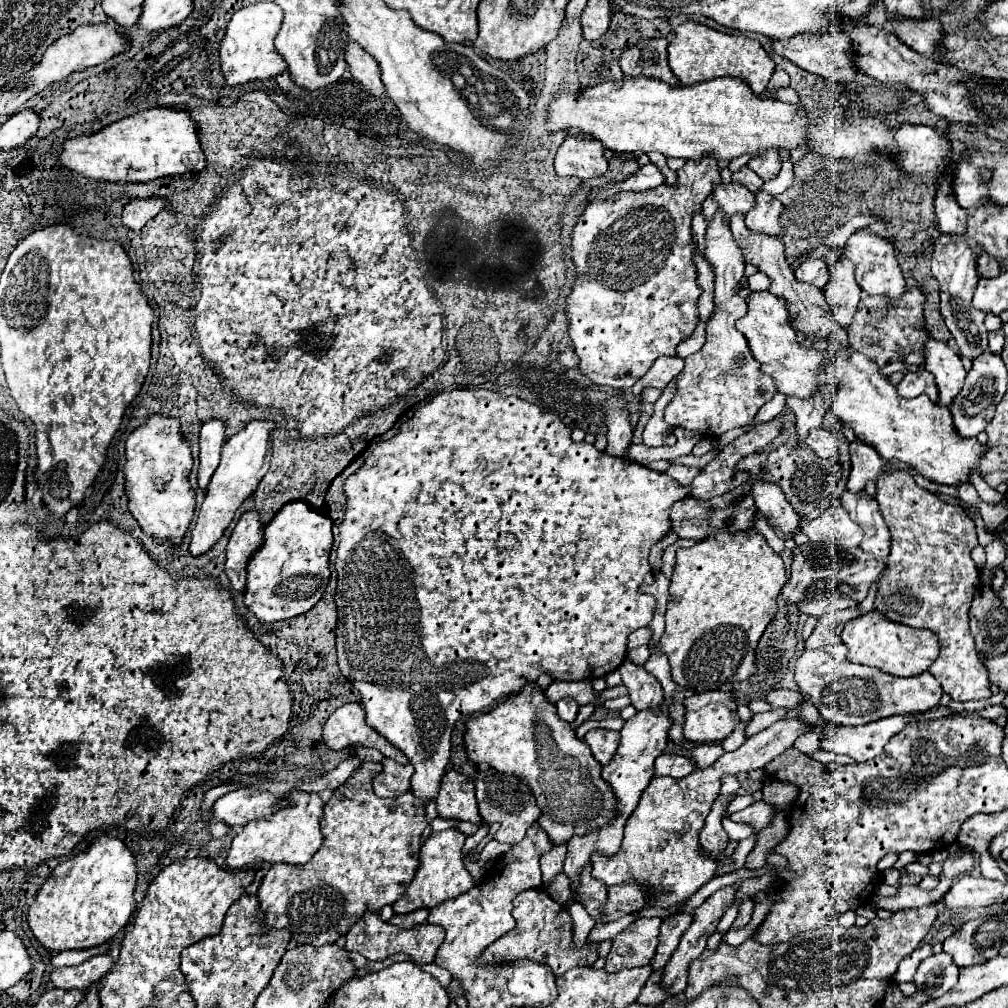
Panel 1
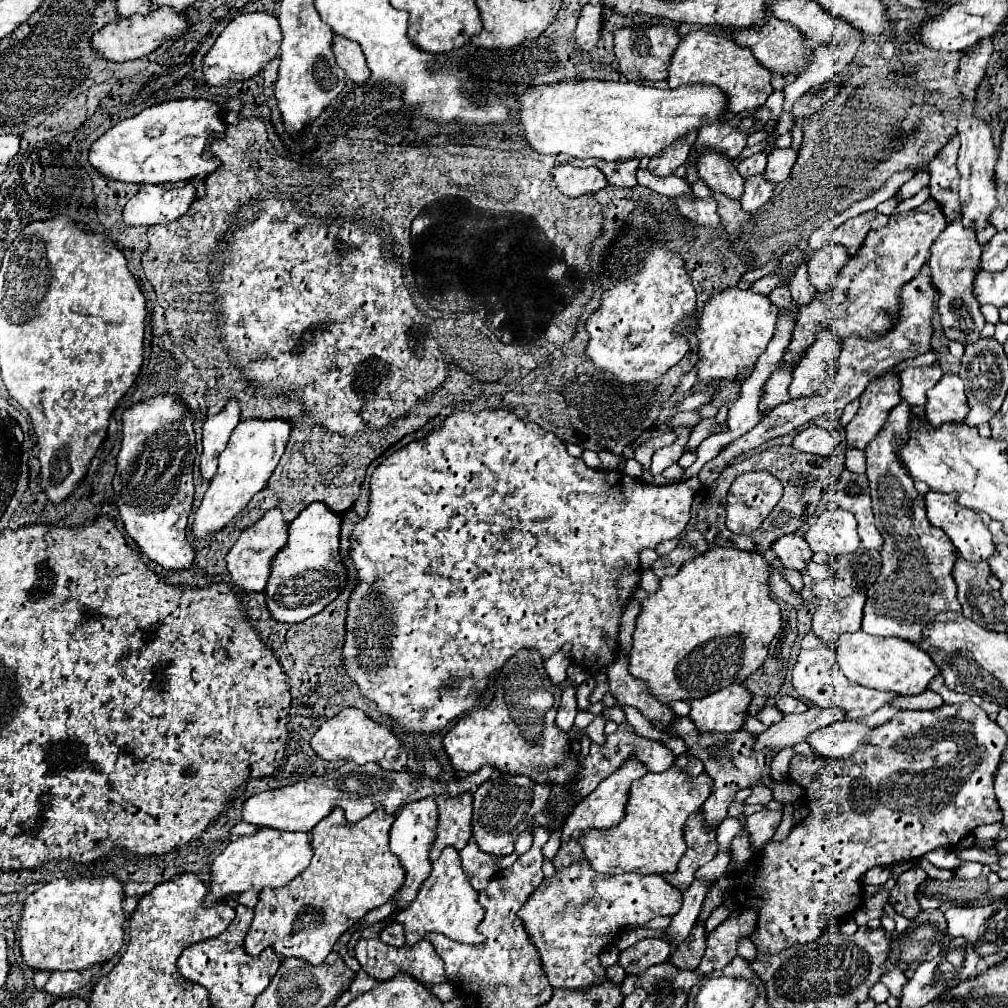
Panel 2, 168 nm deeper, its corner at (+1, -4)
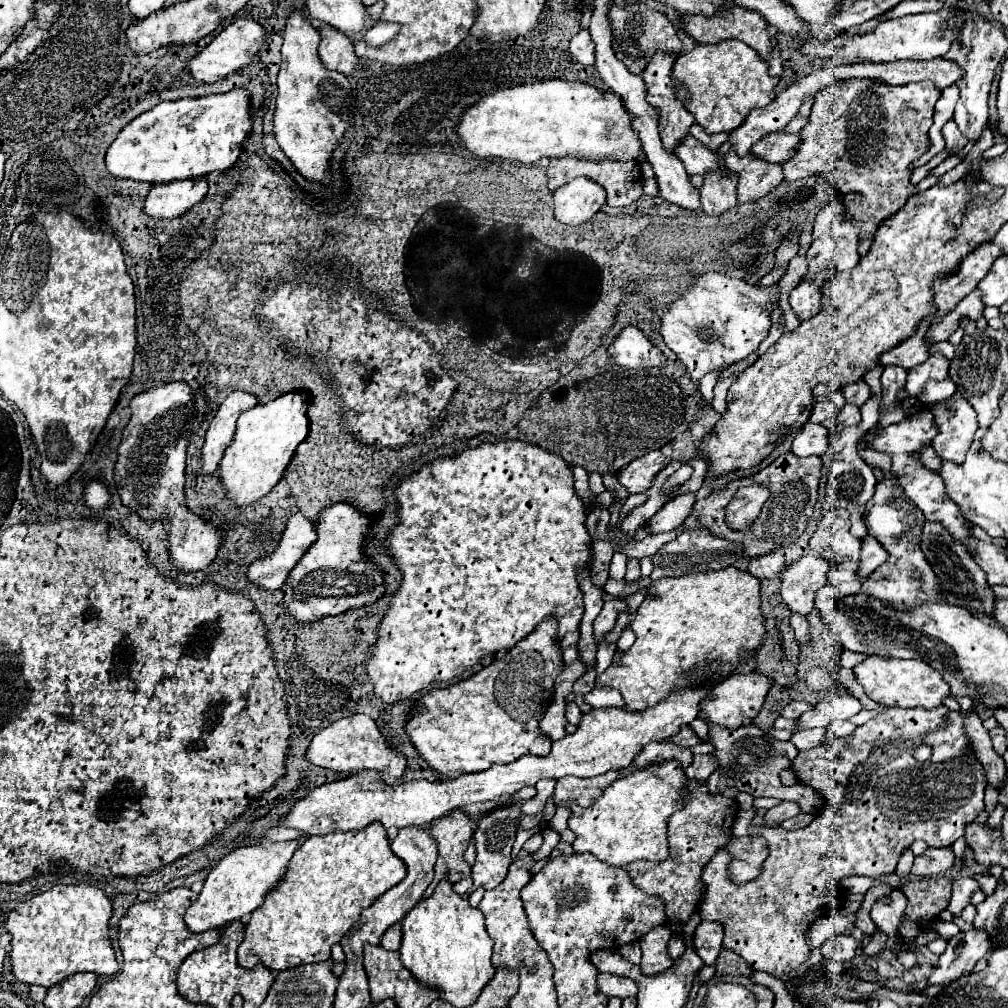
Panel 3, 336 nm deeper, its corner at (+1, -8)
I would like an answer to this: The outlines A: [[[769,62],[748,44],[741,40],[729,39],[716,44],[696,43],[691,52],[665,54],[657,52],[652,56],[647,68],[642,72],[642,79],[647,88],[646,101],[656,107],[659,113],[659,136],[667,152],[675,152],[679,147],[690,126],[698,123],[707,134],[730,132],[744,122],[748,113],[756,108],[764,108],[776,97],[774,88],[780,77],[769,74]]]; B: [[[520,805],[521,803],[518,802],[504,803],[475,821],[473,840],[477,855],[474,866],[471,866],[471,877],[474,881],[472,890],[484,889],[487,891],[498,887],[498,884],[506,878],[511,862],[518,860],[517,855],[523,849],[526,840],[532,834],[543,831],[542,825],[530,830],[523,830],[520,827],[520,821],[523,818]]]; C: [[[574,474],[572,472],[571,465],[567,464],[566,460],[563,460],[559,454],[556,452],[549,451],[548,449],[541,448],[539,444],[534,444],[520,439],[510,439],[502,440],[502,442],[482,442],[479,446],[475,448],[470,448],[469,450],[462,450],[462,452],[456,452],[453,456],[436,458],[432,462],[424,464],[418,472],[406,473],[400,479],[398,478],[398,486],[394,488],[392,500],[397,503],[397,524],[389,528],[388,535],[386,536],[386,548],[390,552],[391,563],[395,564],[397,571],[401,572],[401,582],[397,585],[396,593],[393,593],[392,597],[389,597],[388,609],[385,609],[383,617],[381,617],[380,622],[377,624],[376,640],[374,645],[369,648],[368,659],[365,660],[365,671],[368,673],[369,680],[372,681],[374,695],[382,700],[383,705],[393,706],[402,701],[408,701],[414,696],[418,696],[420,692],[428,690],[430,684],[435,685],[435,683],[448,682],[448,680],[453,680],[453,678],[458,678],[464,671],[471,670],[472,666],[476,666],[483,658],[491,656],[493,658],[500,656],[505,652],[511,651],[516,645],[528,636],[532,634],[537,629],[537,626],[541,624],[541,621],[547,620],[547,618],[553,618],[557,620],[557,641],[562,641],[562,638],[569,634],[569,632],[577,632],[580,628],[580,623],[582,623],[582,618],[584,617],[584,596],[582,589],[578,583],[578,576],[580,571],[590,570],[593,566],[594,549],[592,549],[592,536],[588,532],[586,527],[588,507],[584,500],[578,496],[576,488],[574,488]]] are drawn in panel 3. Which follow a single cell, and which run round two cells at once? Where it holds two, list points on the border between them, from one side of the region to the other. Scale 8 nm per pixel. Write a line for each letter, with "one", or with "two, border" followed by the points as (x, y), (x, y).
A: two, border (678, 54), (671, 68), (671, 77), (676, 83), (675, 94), (694, 116), (696, 122)
B: two, border (519, 826), (513, 839), (514, 841), (511, 844), (511, 851), (509, 853), (511, 861)
C: one

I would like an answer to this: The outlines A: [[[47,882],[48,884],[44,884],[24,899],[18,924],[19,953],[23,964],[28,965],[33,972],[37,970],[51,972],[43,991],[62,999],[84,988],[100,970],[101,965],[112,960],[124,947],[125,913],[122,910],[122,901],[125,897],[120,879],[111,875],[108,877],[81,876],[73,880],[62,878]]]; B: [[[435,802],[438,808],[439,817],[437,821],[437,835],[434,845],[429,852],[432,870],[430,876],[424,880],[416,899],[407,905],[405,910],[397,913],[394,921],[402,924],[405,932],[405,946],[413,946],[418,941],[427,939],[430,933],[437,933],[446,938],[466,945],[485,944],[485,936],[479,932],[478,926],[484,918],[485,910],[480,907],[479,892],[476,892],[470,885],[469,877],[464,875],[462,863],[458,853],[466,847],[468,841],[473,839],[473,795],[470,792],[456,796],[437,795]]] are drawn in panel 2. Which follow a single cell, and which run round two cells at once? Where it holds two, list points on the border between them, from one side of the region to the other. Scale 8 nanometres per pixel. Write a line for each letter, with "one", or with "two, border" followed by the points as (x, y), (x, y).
A: two, border (100, 965), (94, 964), (82, 969), (54, 970), (51, 972)
B: two, border (458, 852), (448, 845), (432, 862)

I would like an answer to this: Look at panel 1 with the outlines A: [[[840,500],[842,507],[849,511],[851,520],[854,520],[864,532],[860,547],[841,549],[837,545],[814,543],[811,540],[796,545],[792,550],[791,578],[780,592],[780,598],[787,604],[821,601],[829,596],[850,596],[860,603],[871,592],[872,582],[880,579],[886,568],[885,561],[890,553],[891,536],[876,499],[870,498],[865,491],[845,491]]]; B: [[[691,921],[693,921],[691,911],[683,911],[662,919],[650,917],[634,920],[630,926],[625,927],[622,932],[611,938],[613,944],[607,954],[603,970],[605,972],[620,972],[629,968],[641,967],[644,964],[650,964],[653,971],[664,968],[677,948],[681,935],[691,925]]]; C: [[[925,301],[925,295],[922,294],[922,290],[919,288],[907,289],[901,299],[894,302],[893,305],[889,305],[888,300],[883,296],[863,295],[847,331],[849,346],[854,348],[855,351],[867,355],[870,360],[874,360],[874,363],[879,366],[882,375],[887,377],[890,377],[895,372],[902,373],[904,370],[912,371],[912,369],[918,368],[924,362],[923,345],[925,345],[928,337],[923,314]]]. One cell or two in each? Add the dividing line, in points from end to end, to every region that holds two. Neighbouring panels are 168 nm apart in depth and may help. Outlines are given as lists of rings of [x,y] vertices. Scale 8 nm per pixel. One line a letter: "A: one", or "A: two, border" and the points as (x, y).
A: two, border (859, 547), (872, 555), (884, 562)
B: two, border (662, 919), (656, 948), (649, 960), (650, 963)
C: one

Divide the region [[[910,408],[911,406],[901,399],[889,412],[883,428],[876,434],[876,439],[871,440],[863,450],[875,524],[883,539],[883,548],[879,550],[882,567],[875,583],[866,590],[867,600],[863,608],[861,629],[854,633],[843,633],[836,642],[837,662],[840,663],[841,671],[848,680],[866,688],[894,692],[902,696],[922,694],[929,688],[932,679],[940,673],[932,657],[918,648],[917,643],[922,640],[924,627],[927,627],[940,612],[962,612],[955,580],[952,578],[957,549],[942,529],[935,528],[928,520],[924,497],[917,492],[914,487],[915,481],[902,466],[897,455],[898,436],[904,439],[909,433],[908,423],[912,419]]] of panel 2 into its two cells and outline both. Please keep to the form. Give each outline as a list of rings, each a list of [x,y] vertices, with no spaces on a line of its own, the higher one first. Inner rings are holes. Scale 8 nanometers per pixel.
[[[901,399],[889,412],[876,439],[863,450],[875,524],[882,536],[883,548],[879,550],[882,560],[880,575],[866,590],[861,629],[868,635],[920,643],[924,627],[935,619],[936,614],[943,611],[961,613],[962,608],[952,578],[957,549],[942,529],[935,528],[928,520],[924,497],[917,492],[915,481],[897,455],[898,436],[904,439],[909,433],[910,408]]]
[[[860,629],[854,633],[843,633],[836,644],[837,662],[840,663],[841,671],[848,680],[866,688],[916,696],[925,692],[932,679],[940,673],[928,653],[918,648],[917,643],[903,638],[868,635]]]

